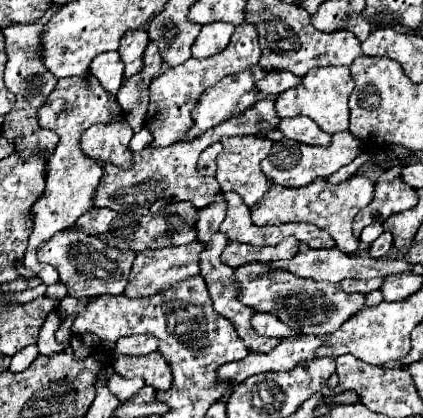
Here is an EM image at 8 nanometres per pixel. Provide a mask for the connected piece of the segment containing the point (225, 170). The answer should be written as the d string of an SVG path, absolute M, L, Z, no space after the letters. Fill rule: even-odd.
M225 136L221 144L223 152L221 156L217 156L217 176L215 176L221 186L221 192L237 192L247 206L253 206L271 188L271 182L261 172L259 162L269 154L273 142L261 140L257 136Z

